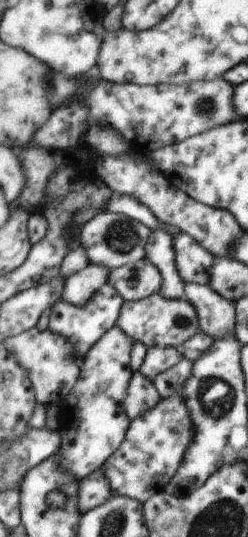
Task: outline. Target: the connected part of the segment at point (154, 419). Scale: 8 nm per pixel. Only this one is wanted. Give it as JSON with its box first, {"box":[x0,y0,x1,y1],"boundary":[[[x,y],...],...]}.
{"box":[102,389,192,505],"boundary":[[[182,389],[168,397],[160,397],[152,409],[146,409],[140,417],[130,419],[128,433],[124,433],[120,449],[116,449],[102,467],[102,475],[112,487],[112,495],[128,497],[144,505],[144,501],[148,501],[154,493],[166,491],[168,481],[172,481],[180,467],[178,461],[184,459],[184,449],[192,445],[192,419],[188,417],[188,407],[180,395]]]}

